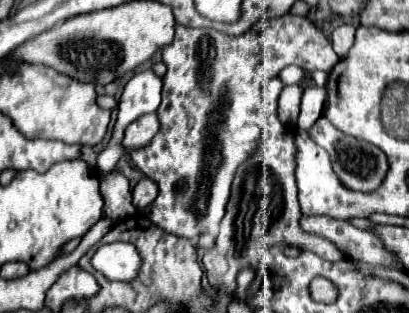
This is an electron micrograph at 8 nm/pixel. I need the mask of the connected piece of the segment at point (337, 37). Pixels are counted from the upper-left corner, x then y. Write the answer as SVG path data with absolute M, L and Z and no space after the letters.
M339 24L337 28L333 28L331 32L331 42L333 42L333 50L343 58L349 48L353 46L353 36L355 36L355 26L351 24Z

